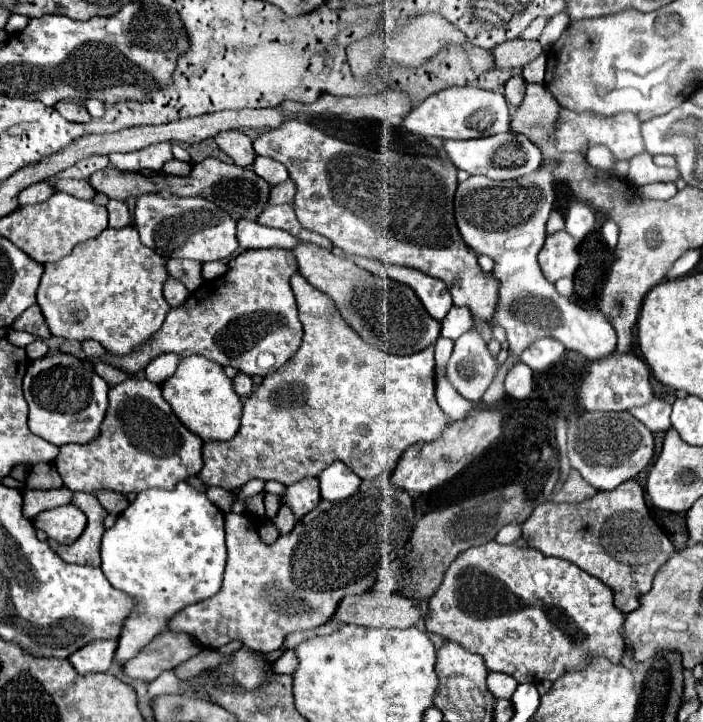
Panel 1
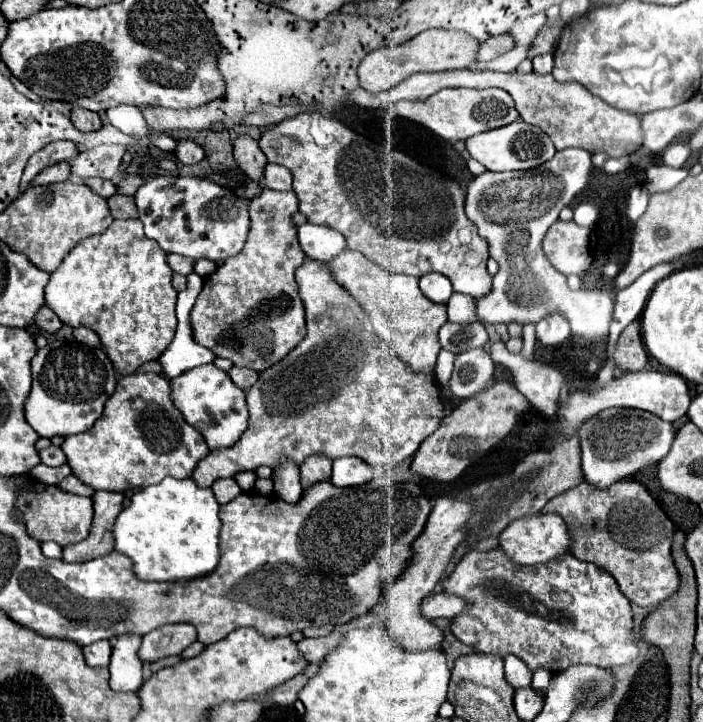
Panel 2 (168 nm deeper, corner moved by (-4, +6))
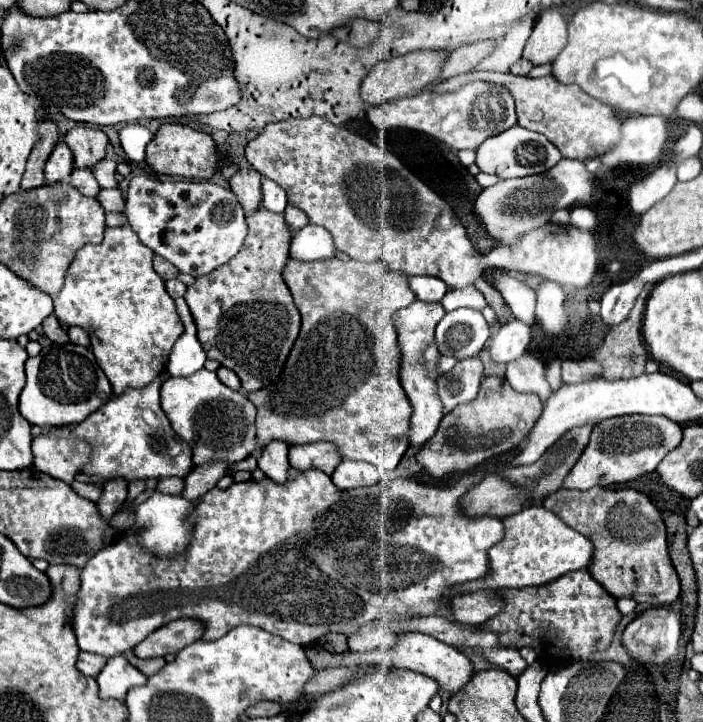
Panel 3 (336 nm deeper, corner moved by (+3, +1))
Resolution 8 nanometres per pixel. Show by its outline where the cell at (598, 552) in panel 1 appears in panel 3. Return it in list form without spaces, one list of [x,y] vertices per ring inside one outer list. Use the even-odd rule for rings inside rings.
[[[592,487],[588,491],[560,489],[546,497],[542,505],[556,513],[568,527],[592,539],[594,553],[588,571],[612,597],[634,599],[650,607],[670,605],[678,599],[680,581],[668,555],[666,527],[660,511],[644,493],[636,489],[604,487]]]

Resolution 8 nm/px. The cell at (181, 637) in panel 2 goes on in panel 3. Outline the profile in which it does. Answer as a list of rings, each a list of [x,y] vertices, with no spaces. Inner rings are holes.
[[[194,619],[172,621],[156,629],[142,643],[138,643],[134,655],[140,659],[150,659],[150,657],[164,657],[168,653],[178,653],[186,645],[198,641],[202,637],[202,631],[204,627],[200,621]]]

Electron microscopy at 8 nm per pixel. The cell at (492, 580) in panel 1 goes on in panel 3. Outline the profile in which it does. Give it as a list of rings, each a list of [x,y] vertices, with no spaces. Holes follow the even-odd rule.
[[[572,571],[552,583],[544,583],[544,587],[500,587],[496,593],[504,595],[504,611],[488,619],[484,631],[496,631],[504,647],[532,647],[544,665],[570,659],[588,661],[592,653],[606,651],[622,619],[616,599],[588,571]]]

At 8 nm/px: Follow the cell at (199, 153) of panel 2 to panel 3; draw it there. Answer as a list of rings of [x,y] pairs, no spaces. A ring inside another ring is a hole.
[[[164,123],[158,129],[152,143],[146,147],[146,163],[158,173],[178,175],[178,177],[186,177],[186,179],[206,179],[206,177],[214,175],[214,171],[216,171],[218,153],[216,153],[212,137],[208,133],[194,131],[184,125]]]

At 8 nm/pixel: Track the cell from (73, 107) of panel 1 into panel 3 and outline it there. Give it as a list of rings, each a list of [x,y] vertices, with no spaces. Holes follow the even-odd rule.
[[[76,125],[64,135],[64,143],[68,143],[74,153],[74,165],[90,169],[106,155],[108,137],[102,129]]]

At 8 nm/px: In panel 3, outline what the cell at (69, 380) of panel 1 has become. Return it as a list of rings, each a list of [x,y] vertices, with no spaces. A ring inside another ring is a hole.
[[[74,343],[52,345],[40,351],[38,357],[26,361],[26,387],[20,395],[20,413],[30,425],[38,427],[72,427],[82,423],[92,411],[112,397],[112,387],[98,367],[94,353],[88,347]]]

